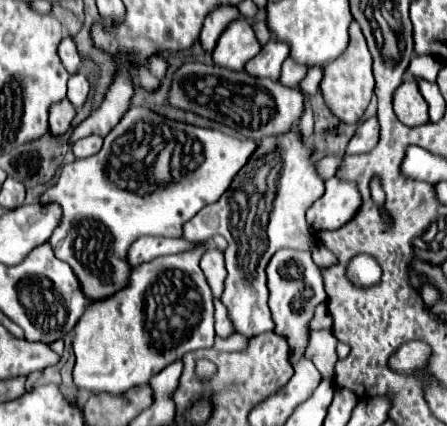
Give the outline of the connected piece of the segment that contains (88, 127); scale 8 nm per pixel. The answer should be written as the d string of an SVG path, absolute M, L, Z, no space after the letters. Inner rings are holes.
M123 66L123 70L119 72L119 76L115 78L113 86L109 88L103 104L91 112L91 116L87 120L83 120L71 134L69 138L69 146L85 136L91 134L109 134L109 130L119 122L119 118L123 116L123 112L129 108L129 100L133 96L133 88L129 84L129 72Z

